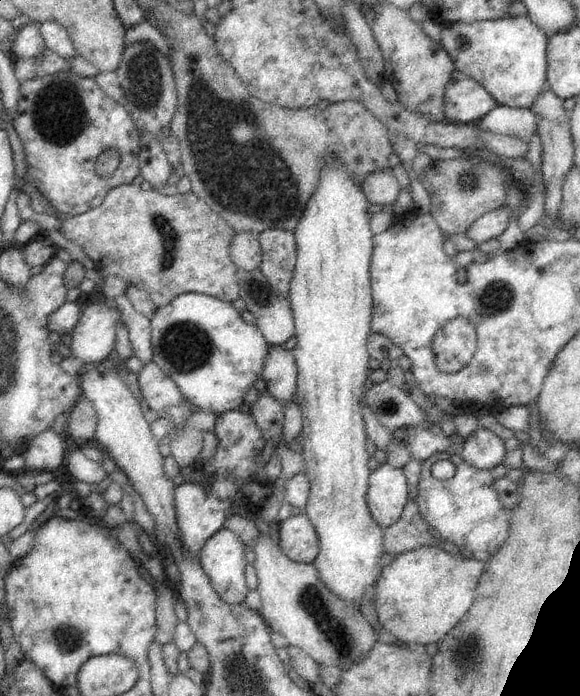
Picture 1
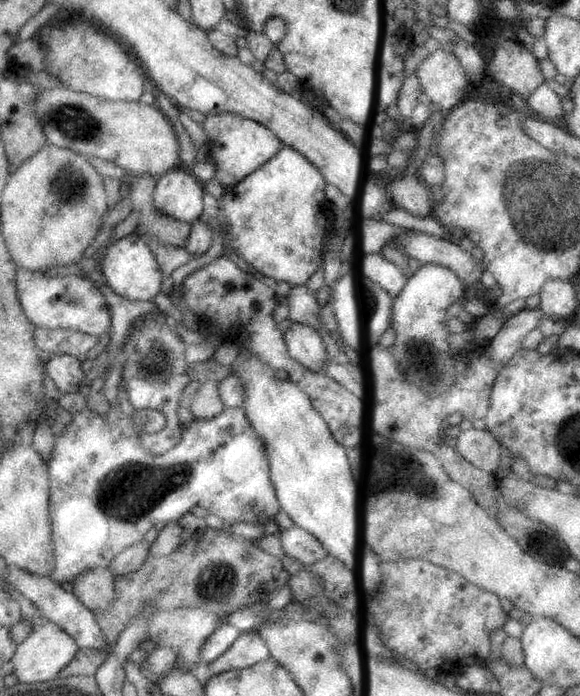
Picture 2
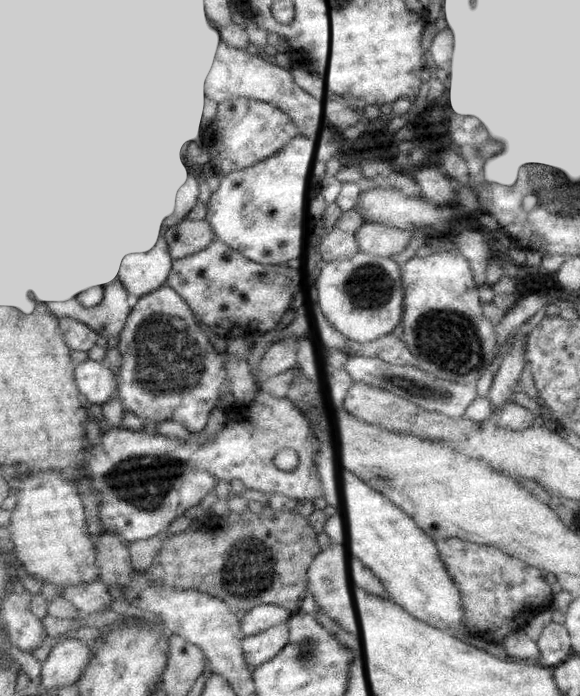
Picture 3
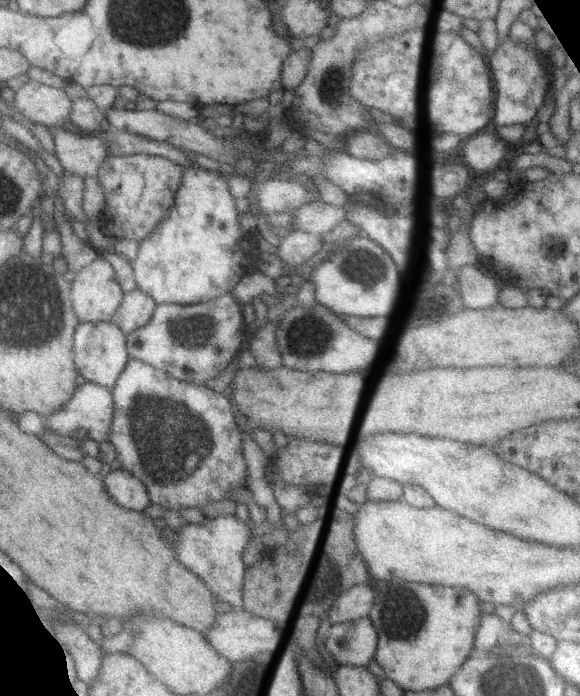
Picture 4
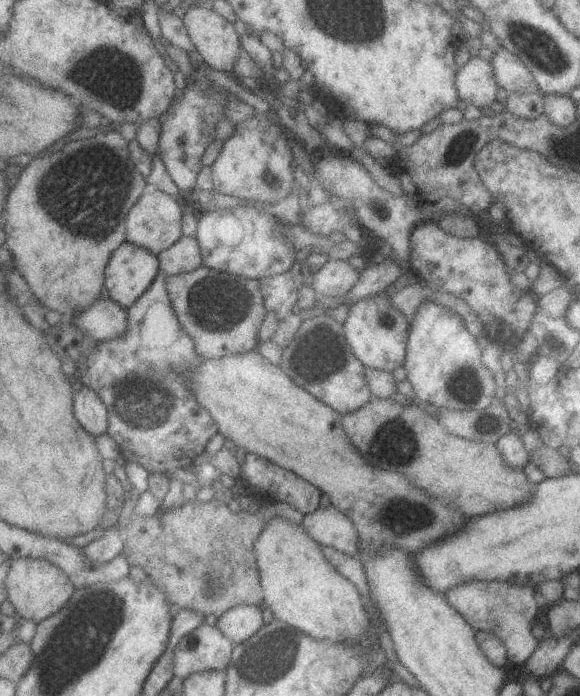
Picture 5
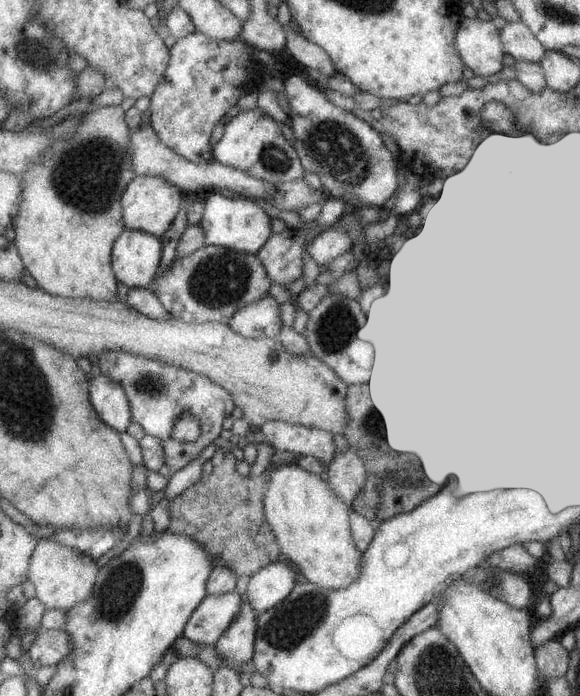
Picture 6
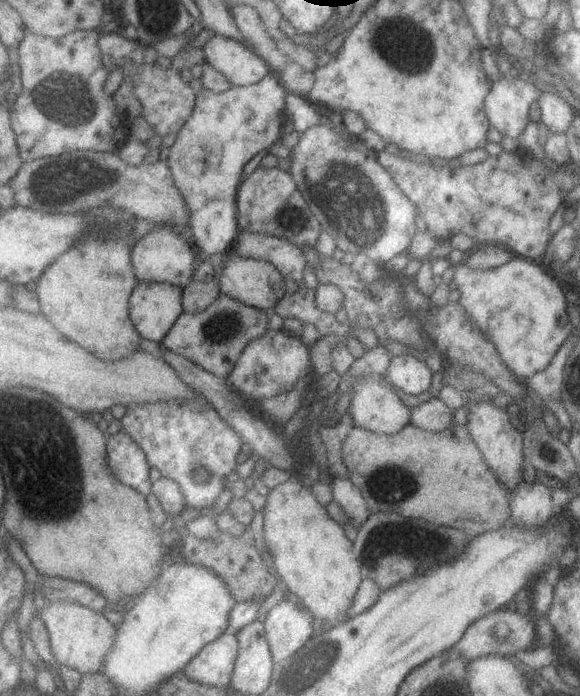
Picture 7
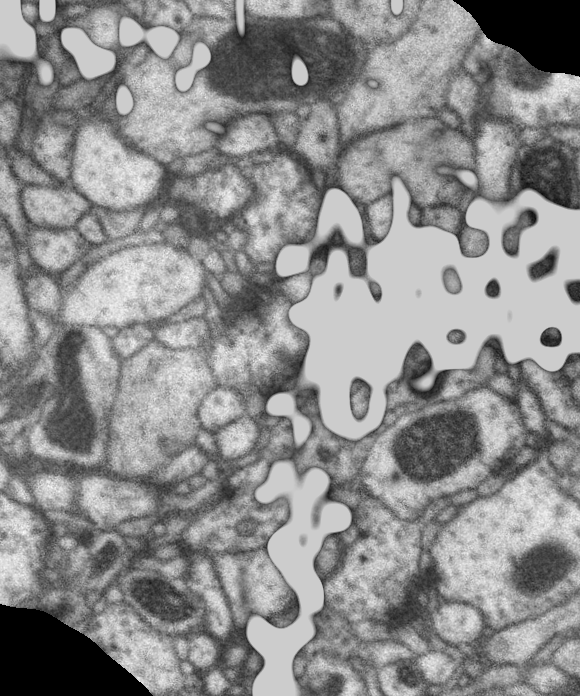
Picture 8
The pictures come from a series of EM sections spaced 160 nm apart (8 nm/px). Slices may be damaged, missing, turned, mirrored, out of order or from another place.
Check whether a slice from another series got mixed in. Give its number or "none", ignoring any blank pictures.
none

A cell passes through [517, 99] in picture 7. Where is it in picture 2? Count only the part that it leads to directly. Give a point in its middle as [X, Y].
[439, 73]

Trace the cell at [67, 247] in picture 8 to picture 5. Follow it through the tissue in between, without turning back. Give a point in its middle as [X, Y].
[240, 624]

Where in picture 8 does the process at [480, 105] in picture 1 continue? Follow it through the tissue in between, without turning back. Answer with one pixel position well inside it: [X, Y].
[51, 144]

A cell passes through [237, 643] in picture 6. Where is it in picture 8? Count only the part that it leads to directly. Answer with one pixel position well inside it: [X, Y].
[60, 208]

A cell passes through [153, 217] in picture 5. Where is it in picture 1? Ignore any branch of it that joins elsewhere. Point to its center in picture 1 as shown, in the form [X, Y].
[296, 538]

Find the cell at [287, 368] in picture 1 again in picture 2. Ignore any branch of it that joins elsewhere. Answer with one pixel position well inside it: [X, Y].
[305, 345]

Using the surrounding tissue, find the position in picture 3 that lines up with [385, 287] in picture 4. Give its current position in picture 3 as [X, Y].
[381, 318]

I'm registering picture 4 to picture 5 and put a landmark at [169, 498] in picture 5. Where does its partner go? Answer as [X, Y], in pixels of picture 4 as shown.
[261, 529]

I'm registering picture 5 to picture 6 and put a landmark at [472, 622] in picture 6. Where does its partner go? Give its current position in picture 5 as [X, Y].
[451, 661]

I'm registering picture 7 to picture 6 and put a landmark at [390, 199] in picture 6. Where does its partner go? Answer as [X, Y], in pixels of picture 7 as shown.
[407, 252]

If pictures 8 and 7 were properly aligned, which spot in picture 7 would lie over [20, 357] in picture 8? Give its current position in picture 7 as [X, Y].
[410, 618]

